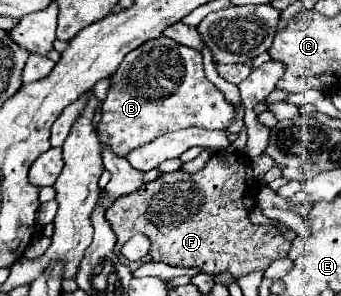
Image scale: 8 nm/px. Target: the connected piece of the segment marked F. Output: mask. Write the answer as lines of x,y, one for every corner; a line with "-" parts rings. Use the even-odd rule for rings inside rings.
240,152
224,158
214,154
196,174
178,170
142,184
142,188
122,196
106,210
106,218
118,236
114,246
116,256
130,270
136,270
144,262
164,262
198,268
206,274
230,272
236,280
250,272
266,272
274,260
288,254
290,242
274,226
258,226
248,220
250,208
256,204
256,194
250,192
250,180
250,162
-
134,234
144,234
152,242
150,252
140,262
130,262
120,252

